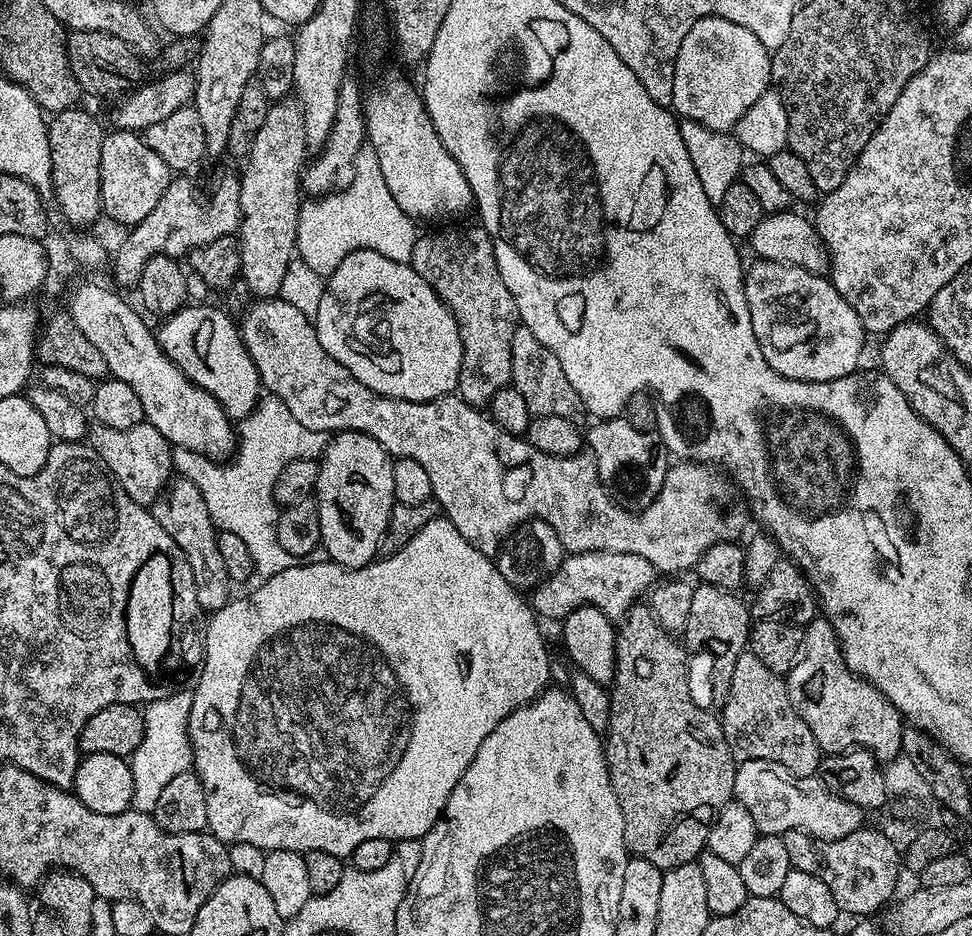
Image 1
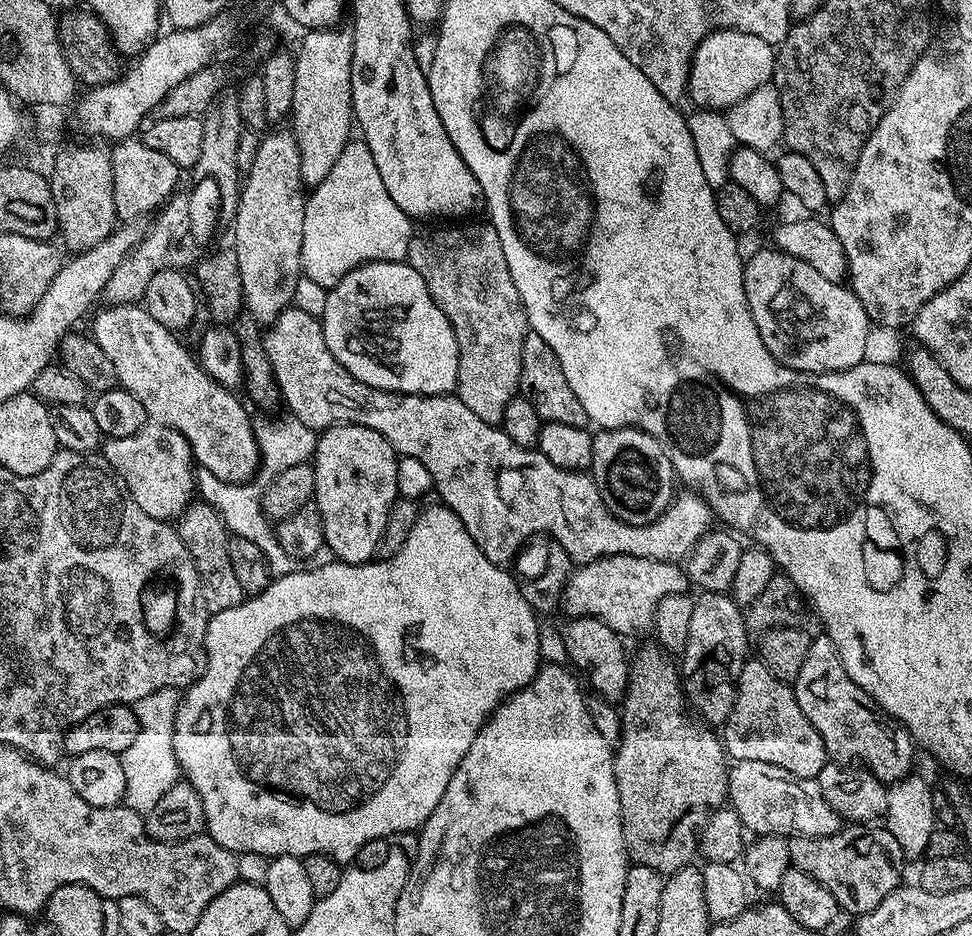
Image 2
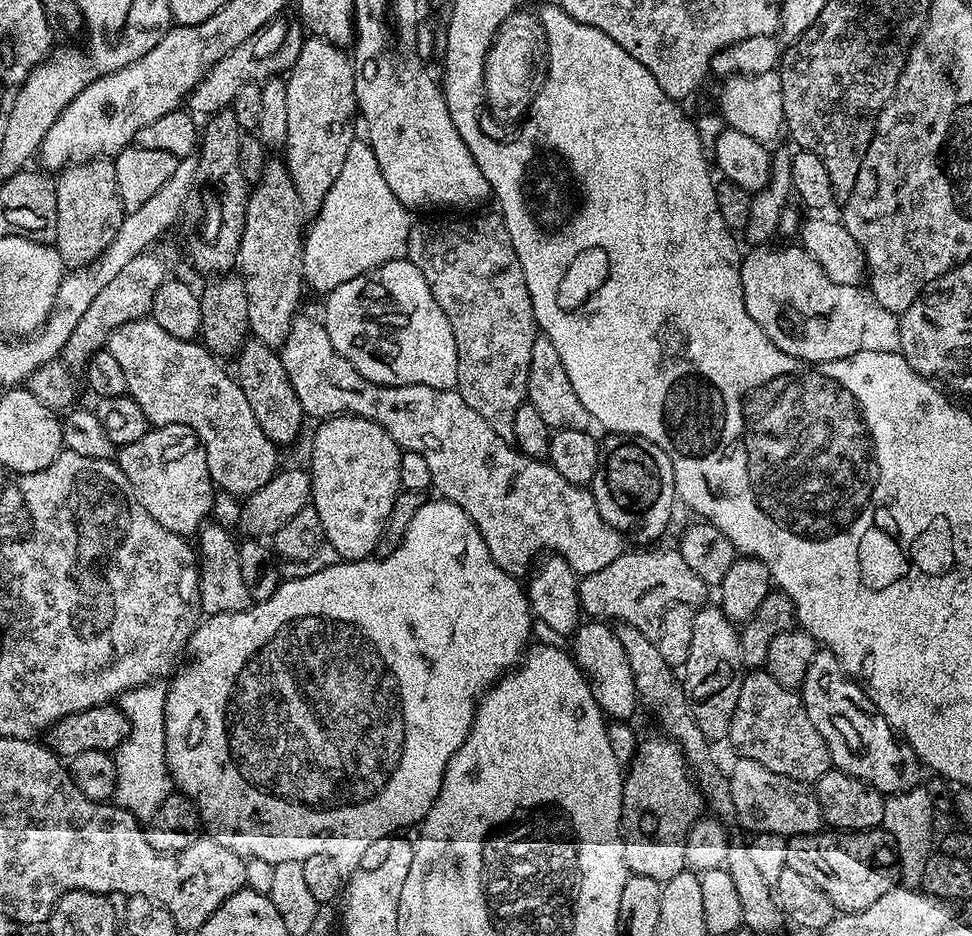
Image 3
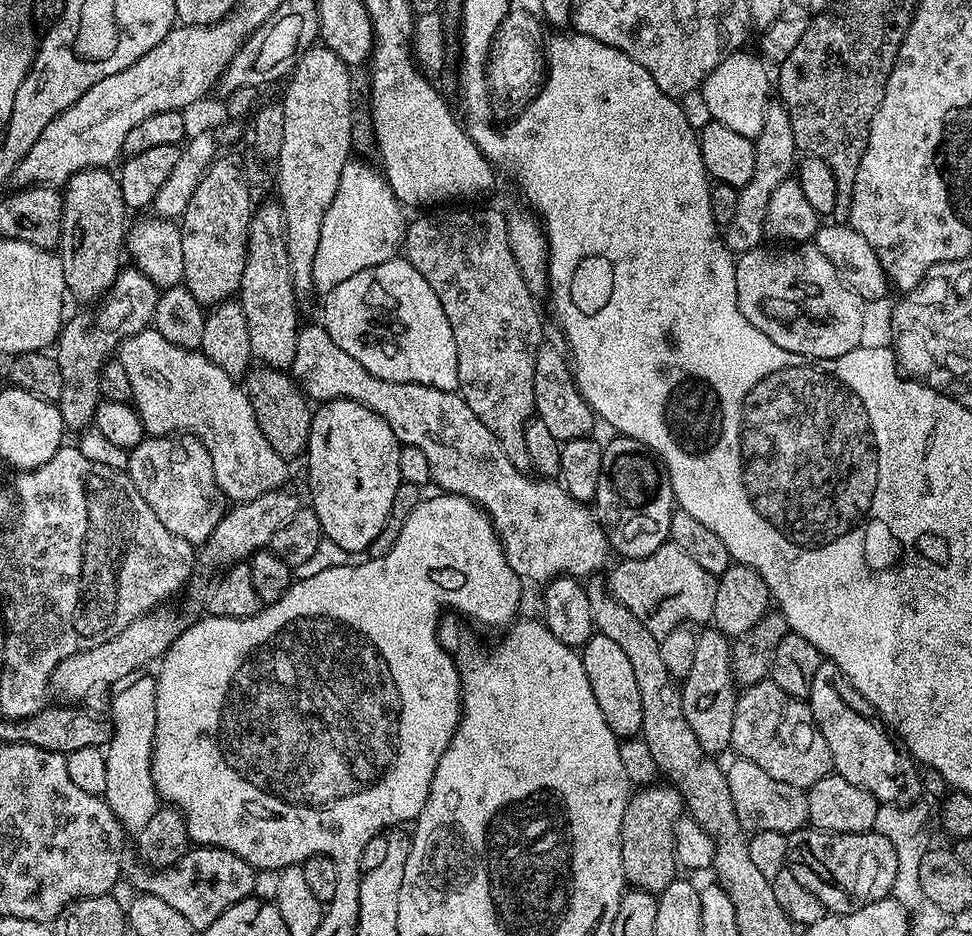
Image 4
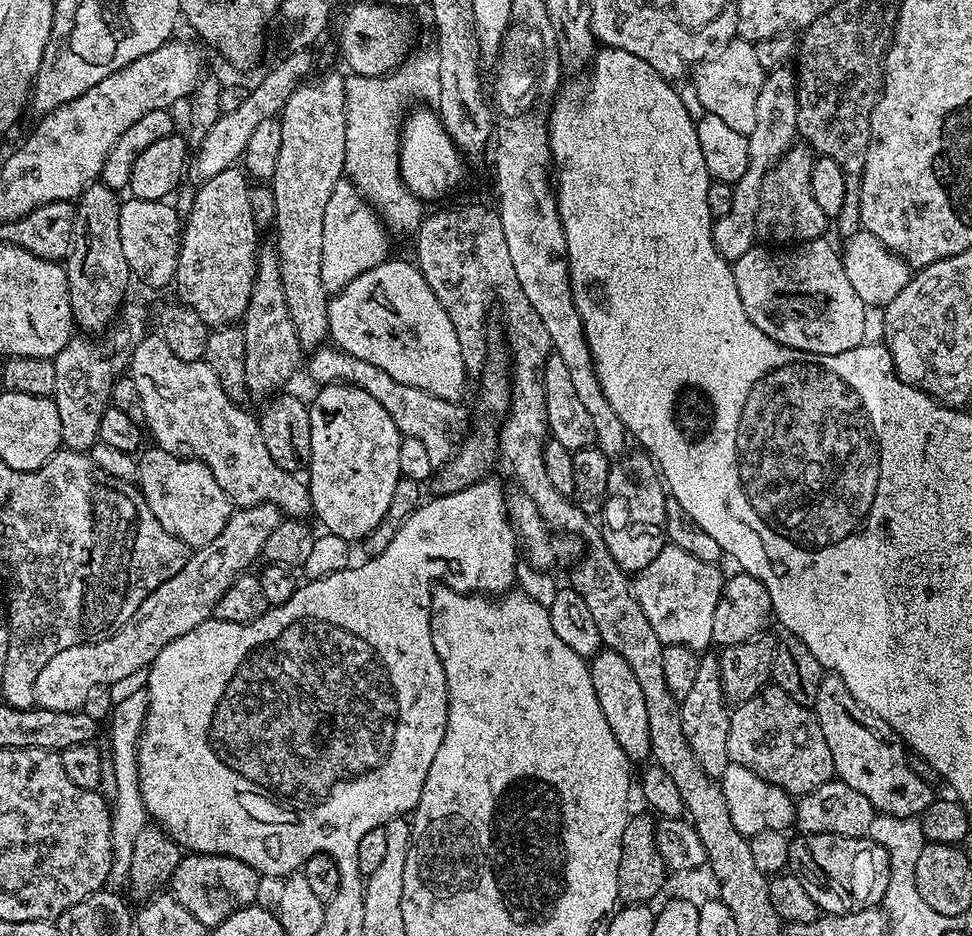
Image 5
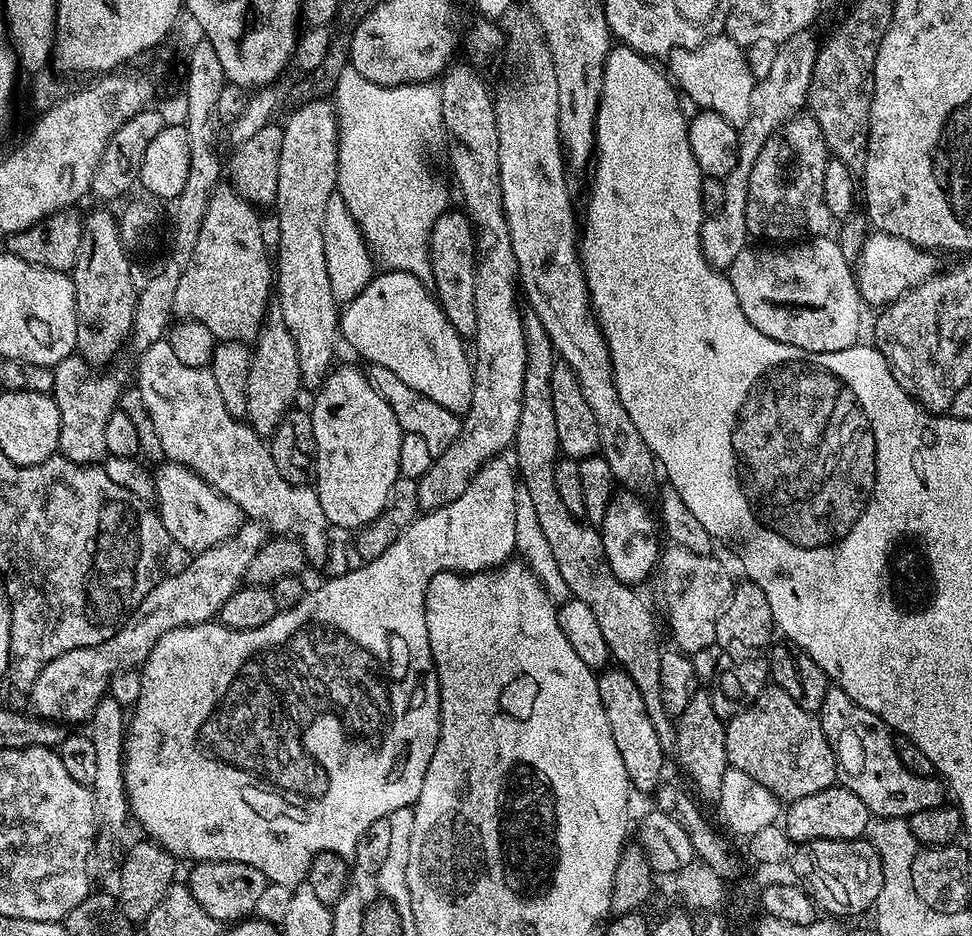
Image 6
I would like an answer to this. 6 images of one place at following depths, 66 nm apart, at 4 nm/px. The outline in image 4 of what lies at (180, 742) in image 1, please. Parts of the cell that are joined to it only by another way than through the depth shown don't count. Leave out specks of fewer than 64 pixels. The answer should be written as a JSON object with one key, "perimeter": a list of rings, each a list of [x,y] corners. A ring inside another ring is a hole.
{"perimeter":[[[140,674],[129,679],[119,689],[121,692],[113,698],[112,712],[110,711],[112,738],[108,741],[104,752],[106,790],[102,799],[110,806],[110,810],[114,810],[114,818],[118,818],[118,822],[128,834],[140,832],[142,826],[146,826],[146,821],[156,813],[156,809],[162,804],[160,795],[156,793],[152,777],[152,747],[154,746],[154,726],[156,725],[156,682],[151,675],[149,677],[144,675]]]}

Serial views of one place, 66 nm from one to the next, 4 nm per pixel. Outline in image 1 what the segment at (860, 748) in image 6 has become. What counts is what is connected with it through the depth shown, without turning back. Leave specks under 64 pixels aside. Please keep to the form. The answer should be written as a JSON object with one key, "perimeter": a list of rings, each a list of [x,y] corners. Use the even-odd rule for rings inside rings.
{"perimeter":[[[817,618],[803,625],[800,657],[796,659],[796,665],[788,671],[786,683],[790,702],[798,710],[802,722],[810,726],[810,734],[814,734],[821,753],[846,752],[859,746],[873,752],[881,762],[891,762],[901,755],[906,724],[900,711],[869,680],[849,670],[844,661],[844,651],[840,649],[840,639],[828,619]]]}

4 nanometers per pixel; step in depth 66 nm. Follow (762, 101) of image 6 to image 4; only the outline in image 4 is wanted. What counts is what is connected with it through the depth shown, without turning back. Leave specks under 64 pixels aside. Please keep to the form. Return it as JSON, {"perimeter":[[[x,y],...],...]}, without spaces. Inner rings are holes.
{"perimeter":[[[776,102],[771,105],[766,114],[764,128],[754,140],[756,153],[754,154],[754,178],[745,188],[739,189],[738,214],[729,224],[723,225],[722,235],[724,245],[734,254],[749,252],[761,247],[765,243],[764,223],[766,210],[770,206],[770,198],[774,190],[783,180],[793,175],[798,164],[798,149],[794,142],[794,130],[790,130],[790,118],[783,104]]]}

